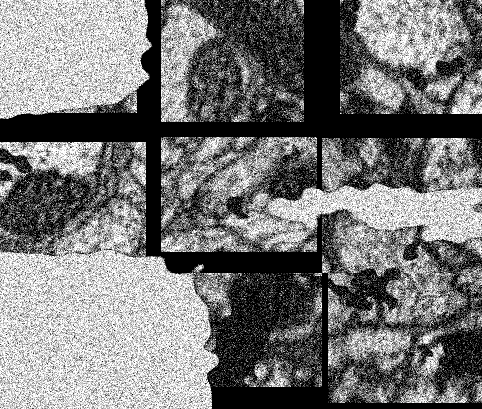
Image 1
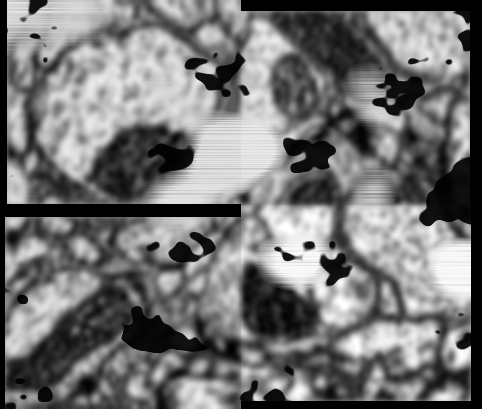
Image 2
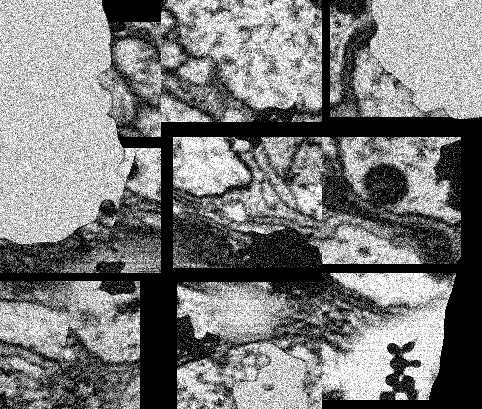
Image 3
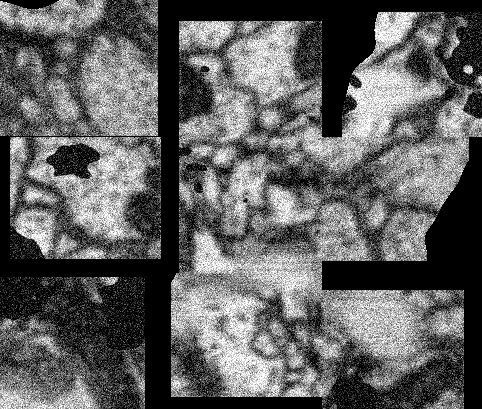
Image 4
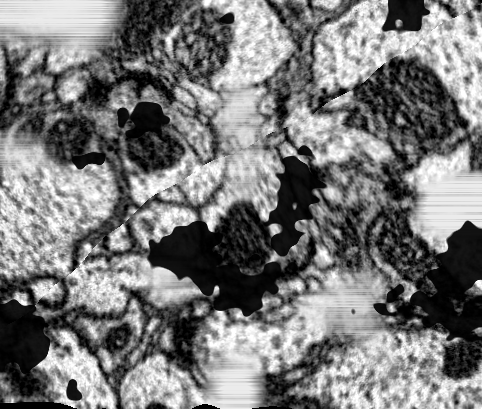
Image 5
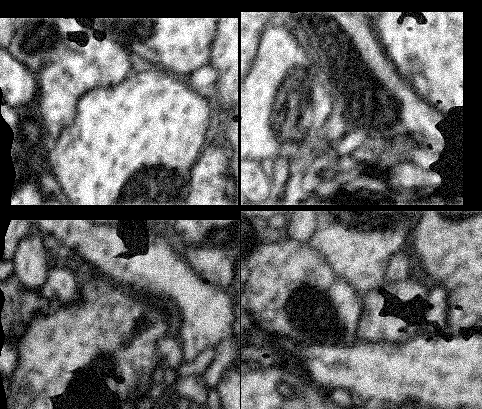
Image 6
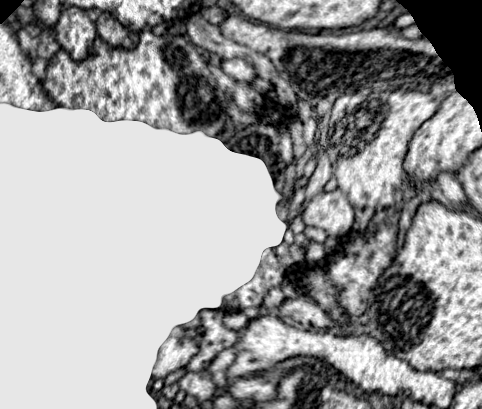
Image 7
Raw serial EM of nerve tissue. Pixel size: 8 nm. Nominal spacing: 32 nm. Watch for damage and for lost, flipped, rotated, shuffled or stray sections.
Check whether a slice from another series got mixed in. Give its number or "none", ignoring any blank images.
3

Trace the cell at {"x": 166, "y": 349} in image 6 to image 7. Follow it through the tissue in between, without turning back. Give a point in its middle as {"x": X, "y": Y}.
{"x": 256, "y": 390}

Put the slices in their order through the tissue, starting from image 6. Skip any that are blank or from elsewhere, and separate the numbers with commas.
6, 7, 4, 5, 2, 1

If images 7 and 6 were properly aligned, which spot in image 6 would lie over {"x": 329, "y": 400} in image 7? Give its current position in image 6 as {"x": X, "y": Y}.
{"x": 131, "y": 308}

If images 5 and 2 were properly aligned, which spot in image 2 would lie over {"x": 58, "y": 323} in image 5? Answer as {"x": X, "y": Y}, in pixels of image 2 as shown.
{"x": 450, "y": 387}

